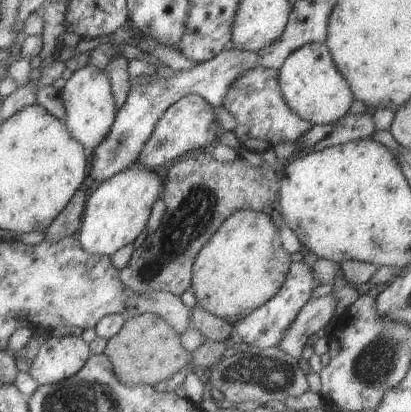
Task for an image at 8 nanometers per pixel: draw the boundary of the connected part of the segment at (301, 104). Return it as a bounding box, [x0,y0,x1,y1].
[278,42,354,125]

